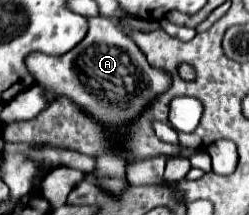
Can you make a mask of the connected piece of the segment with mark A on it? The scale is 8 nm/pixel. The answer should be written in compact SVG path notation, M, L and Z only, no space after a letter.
M90 16L86 20L88 34L74 50L56 58L42 52L32 52L26 58L26 66L34 82L44 90L48 104L58 96L66 96L104 128L112 148L106 154L96 156L96 168L88 172L88 178L108 196L120 198L120 194L130 186L126 180L126 166L134 162L134 158L130 158L122 148L122 134L138 120L156 96L164 94L172 86L172 76L168 70L150 66L144 52L132 38L122 36L116 22L98 16Z

